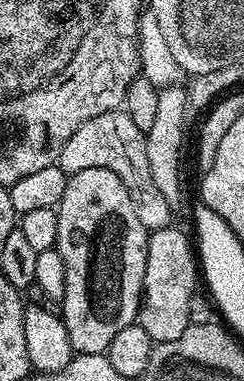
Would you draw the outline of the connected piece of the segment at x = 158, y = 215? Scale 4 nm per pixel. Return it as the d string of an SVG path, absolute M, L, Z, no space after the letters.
M125 109L104 112L80 124L80 128L68 136L68 144L64 144L58 153L56 165L68 176L84 168L108 168L108 172L116 172L116 176L124 180L124 188L128 188L128 196L132 196L132 204L136 204L136 216L140 216L140 224L144 224L147 232L171 225L172 211L168 200L164 200L160 188L152 184L152 172L148 172L146 135L132 124L132 116L128 116Z

